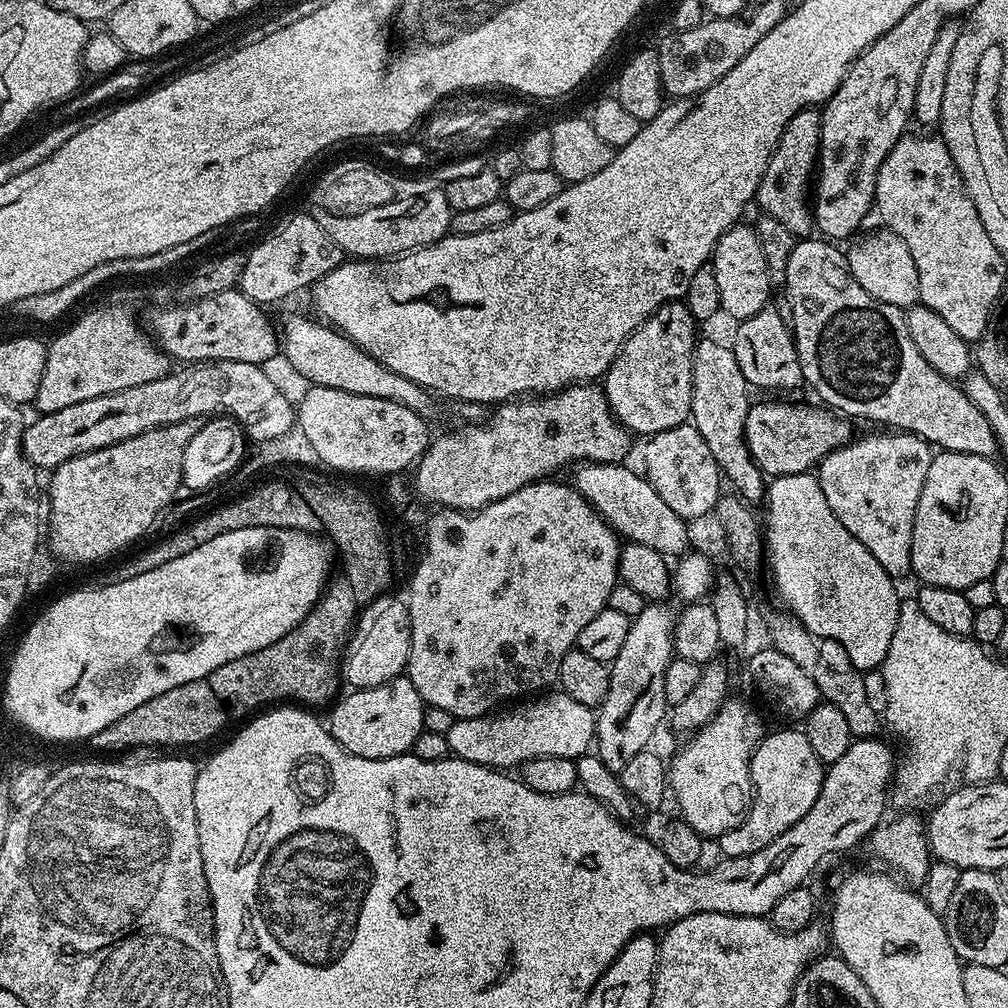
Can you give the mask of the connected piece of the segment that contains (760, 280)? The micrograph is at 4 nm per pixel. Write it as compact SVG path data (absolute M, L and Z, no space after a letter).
M735 223L720 235L710 261L714 279L718 282L720 312L733 316L733 321L736 322L750 318L758 314L758 310L769 307L768 295L772 292L773 280L768 271L766 258L762 254L755 227L751 223L744 223Z

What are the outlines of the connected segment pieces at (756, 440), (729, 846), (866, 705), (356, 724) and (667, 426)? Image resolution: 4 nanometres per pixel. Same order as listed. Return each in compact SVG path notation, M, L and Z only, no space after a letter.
M753 403L746 414L744 441L754 458L754 462L765 477L775 478L786 474L798 474L815 469L825 456L838 450L853 439L853 421L849 417L827 407L815 408L812 404L756 404Z
M784 728L781 732L769 731L754 750L750 774L752 775L752 809L734 830L726 830L718 838L725 857L754 854L762 846L770 846L778 834L786 834L818 802L826 768L818 754L810 747L803 731Z
M791 614L784 616L772 616L768 620L768 636L771 647L777 648L786 658L791 658L797 666L802 666L806 670L806 675L813 680L814 686L818 686L821 697L827 703L838 706L842 710L842 715L846 717L846 722L850 725L853 737L872 738L876 732L882 728L882 720L878 713L870 707L870 702L866 698L866 682L864 672L855 668L842 646L836 640L822 640L810 630L806 630L804 625Z
M407 675L395 676L382 686L357 688L347 694L349 696L341 695L331 705L330 731L334 739L350 754L375 760L402 756L411 749L418 734L424 731L426 705L418 690L414 690L414 682L410 682Z
M669 302L663 304L654 314L650 314L646 318L646 322L642 322L642 326L638 326L630 333L624 340L624 345L620 347L620 352L614 358L614 362L609 366L607 372L602 377L602 387L604 389L604 397L608 399L608 405L615 416L618 423L623 428L627 428L629 433L635 434L636 432L641 438L647 438L655 434L655 432L661 432L662 430L670 430L674 426L685 423L691 417L692 414L692 355L696 349L696 342L698 339L698 321L692 317L687 304L683 302Z

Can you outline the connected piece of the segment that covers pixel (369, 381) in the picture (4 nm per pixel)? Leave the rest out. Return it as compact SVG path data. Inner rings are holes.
M290 312L278 320L279 351L302 379L309 380L309 385L346 390L346 394L366 394L366 398L386 398L406 406L406 410L414 410L414 414L431 417L431 412L436 408L432 401L435 399L422 386L418 386L418 382L410 382L410 378L394 374L394 370L363 352L350 337L323 322L312 320Z

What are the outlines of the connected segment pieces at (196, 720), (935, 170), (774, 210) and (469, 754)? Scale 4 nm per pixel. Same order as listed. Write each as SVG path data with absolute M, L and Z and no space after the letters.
M195 680L174 690L166 690L166 694L158 694L158 698L150 698L150 702L142 702L138 710L130 710L130 714L118 718L118 722L106 726L106 730L99 732L94 737L94 744L100 748L132 748L135 744L200 744L223 730L224 716L226 716L226 709L207 680Z
M905 134L890 150L878 170L874 208L877 213L880 211L884 219L883 227L898 234L914 258L920 287L919 303L940 315L950 325L950 330L954 330L954 334L966 341L975 342L986 330L988 317L1006 286L1006 260L986 234L973 197L964 185L962 174L951 158L946 142L936 134L924 135L928 136Z
M806 108L794 116L783 130L755 194L756 204L765 215L778 218L790 234L808 238L814 232L814 214L810 203L810 189L819 159L821 111Z
M552 691L513 703L486 716L453 719L447 735L449 753L457 760L497 770L516 770L534 758L553 756L575 760L585 755L594 744L596 712L582 706L582 702L574 702L574 698L565 692Z

